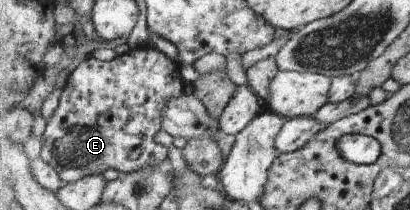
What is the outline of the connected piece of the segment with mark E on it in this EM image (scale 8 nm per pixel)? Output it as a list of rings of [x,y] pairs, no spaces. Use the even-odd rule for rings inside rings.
[[[150,42],[140,45],[113,61],[100,61],[88,55],[70,73],[51,121],[46,127],[39,128],[33,144],[34,152],[54,167],[64,184],[92,174],[104,174],[108,168],[114,168],[121,174],[136,172],[140,168],[158,166],[170,158],[169,148],[156,144],[154,136],[163,128],[162,110],[166,108],[168,100],[182,96],[186,81],[180,76],[180,63],[151,46],[153,44]]]

